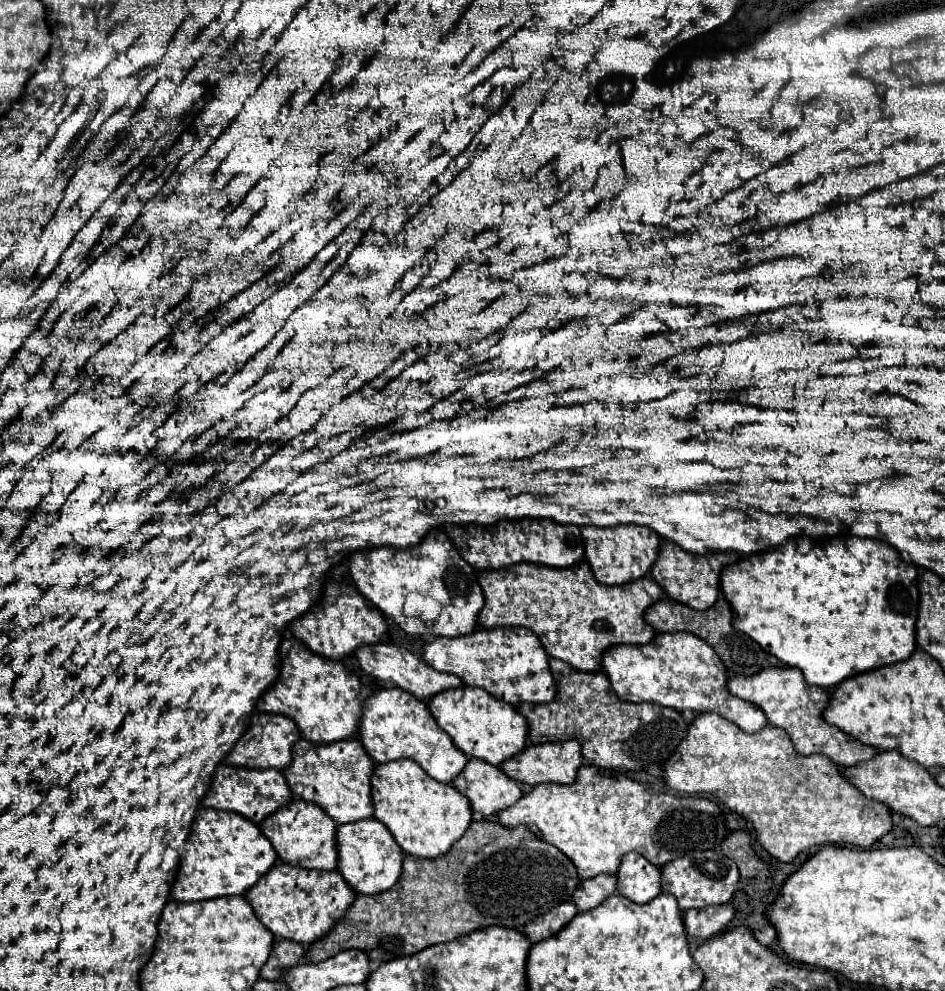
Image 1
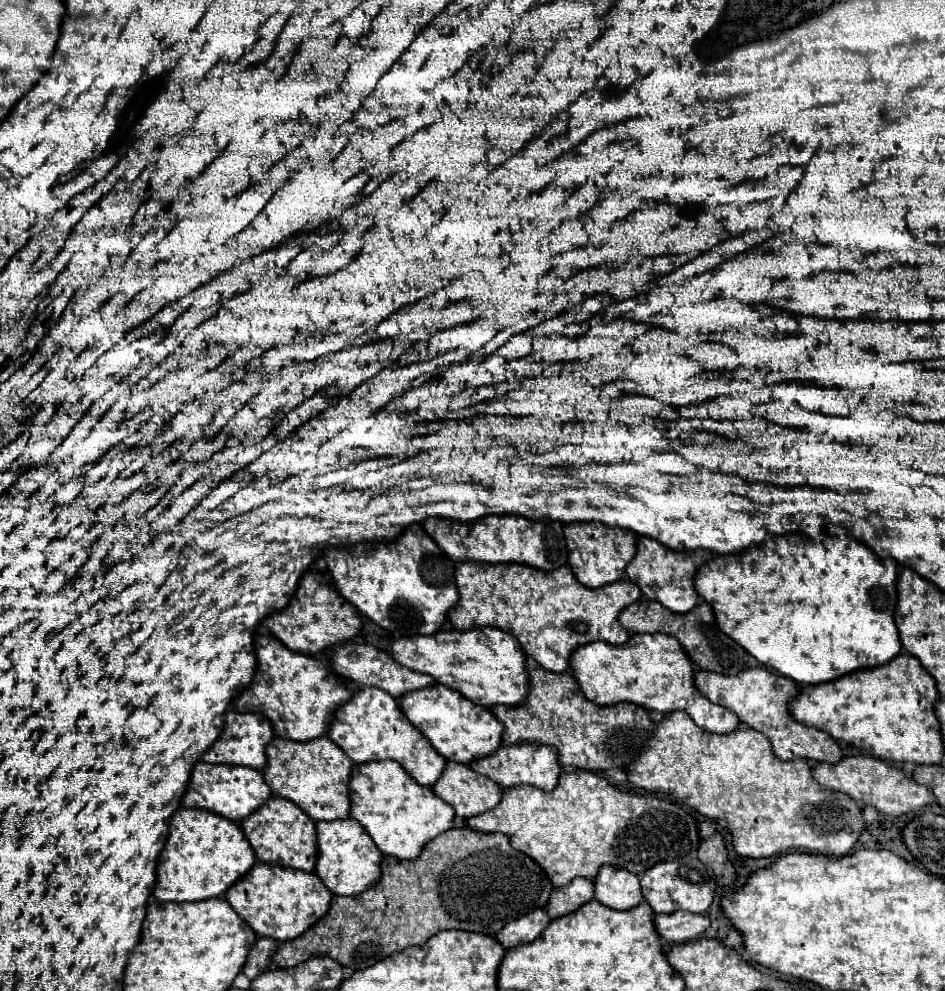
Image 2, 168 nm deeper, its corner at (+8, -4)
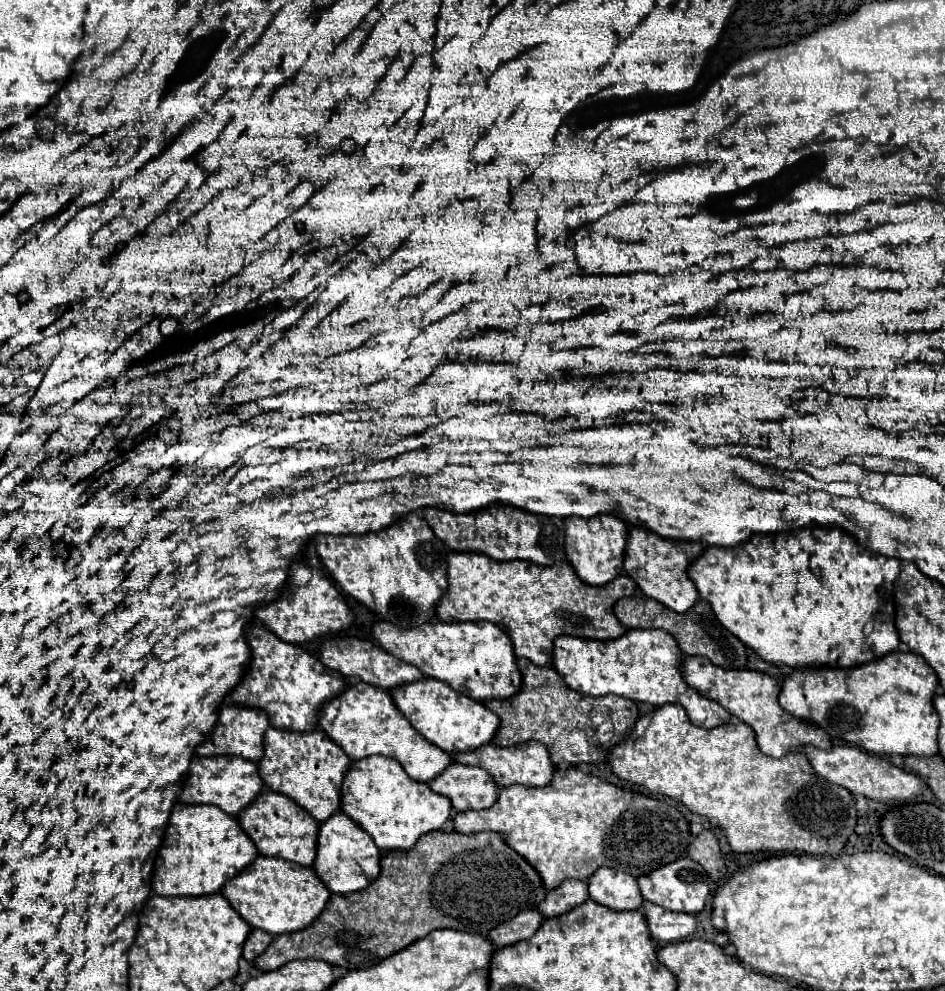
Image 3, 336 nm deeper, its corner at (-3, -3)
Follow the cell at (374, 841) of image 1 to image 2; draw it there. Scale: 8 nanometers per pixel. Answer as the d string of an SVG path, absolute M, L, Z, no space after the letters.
M355 819L341 821L319 821L317 823L317 845L319 859L315 873L327 885L333 895L361 895L367 887L373 887L381 877L383 855L377 851L377 845L369 839L369 833L361 829Z

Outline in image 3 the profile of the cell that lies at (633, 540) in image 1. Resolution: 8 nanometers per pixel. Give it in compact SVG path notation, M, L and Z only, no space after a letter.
M600 514L594 518L568 516L564 520L564 526L566 526L566 546L564 546L566 558L582 582L588 582L590 586L602 586L622 572L624 548L628 540L628 530L626 530L628 526L624 520L612 514Z

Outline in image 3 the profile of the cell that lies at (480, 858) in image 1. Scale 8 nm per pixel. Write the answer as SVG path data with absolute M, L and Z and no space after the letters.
M436 830L424 834L408 852L386 852L380 860L380 876L374 882L370 882L364 890L346 896L332 894L322 914L308 928L274 936L272 946L268 946L268 950L264 950L264 954L260 954L260 958L256 958L252 964L262 972L272 972L290 960L310 958L324 960L330 966L340 966L346 970L370 968L438 928L452 928L484 936L500 922L506 922L524 910L536 908L544 896L546 888L536 870L532 870L532 866L528 866L520 854L508 848L498 834L458 834Z

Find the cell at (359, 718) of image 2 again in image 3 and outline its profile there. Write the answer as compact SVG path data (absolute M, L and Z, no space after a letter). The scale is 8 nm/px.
M366 682L348 686L340 698L332 698L332 702L324 706L324 714L320 714L320 728L348 754L350 760L360 760L374 754L388 756L398 760L402 768L420 782L430 782L452 762L450 754L430 744L412 728L404 714L400 714L400 710L392 704L386 690L368 686Z

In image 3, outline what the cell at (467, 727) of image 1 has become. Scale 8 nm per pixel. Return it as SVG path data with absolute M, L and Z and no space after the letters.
M424 678L420 682L408 682L408 684L410 686L398 686L396 690L390 692L392 702L416 728L416 732L420 732L428 742L436 744L440 750L448 754L476 750L488 744L496 734L500 720L480 702L460 692L454 692L450 686L434 678Z

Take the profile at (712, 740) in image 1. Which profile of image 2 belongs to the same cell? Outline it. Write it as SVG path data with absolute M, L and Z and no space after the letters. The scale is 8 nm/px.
M673 711L657 725L657 735L653 735L646 746L629 767L629 781L651 793L673 795L705 817L725 819L733 835L733 847L743 857L775 857L789 851L843 857L853 851L857 839L865 831L863 809L849 795L817 785L807 759L777 759L771 753L769 739L753 729L715 735L697 727L685 711Z

